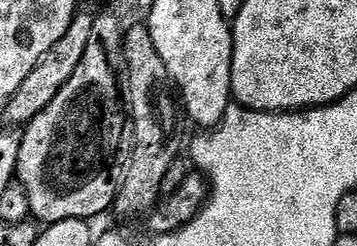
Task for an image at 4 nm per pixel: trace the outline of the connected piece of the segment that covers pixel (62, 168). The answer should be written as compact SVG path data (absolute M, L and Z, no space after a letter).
M97 17L94 24L94 32L90 32L90 44L86 44L86 52L82 52L82 64L78 64L78 68L74 68L74 76L70 76L70 80L66 80L62 92L58 92L58 96L54 96L54 100L50 100L50 104L46 104L46 108L42 112L38 112L38 116L34 116L34 120L28 123L23 131L20 140L20 151L18 152L18 162L16 164L16 178L18 179L18 185L24 190L26 199L29 201L30 215L37 223L51 224L61 222L62 220L74 220L75 218L93 220L92 218L106 213L107 210L111 211L115 207L116 193L120 187L121 176L121 171L116 166L116 153L119 152L120 145L123 142L125 145L126 142L126 114L122 109L118 74L117 71L112 71L112 62L108 59L108 45L111 42L119 43L125 30L125 23L120 23L116 18Z

